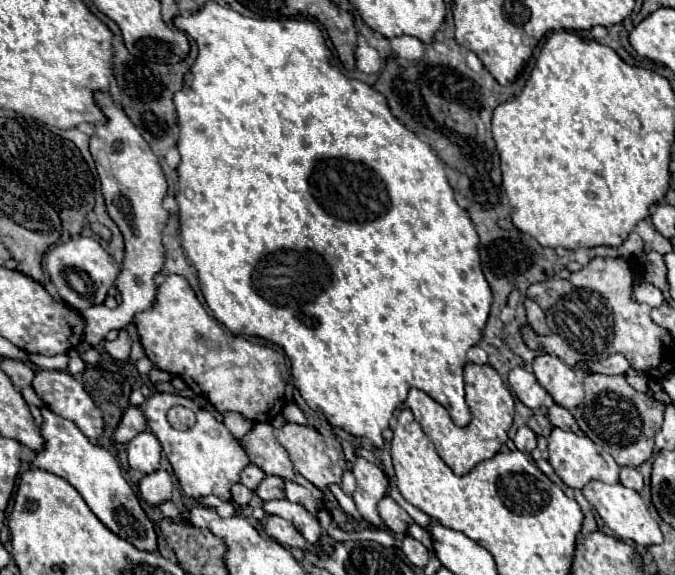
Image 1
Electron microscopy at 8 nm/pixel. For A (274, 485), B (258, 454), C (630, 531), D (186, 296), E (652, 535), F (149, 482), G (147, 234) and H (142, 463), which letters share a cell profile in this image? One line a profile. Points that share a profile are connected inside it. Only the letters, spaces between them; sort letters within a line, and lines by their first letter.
A
B
C E
D
F
G
H

